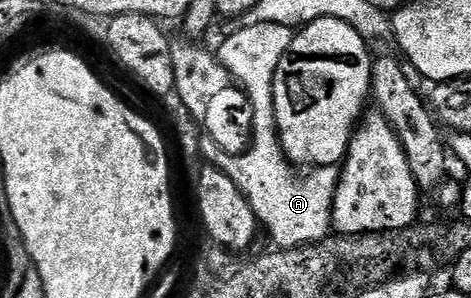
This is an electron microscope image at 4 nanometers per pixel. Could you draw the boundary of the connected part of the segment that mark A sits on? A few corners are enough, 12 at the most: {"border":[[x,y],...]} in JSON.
{"border":[[290,25],[238,27],[216,49],[253,108],[235,186],[278,249],[330,235],[336,167],[297,177],[274,74]]}

